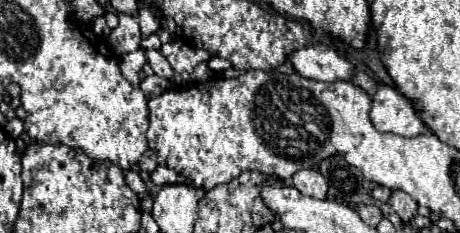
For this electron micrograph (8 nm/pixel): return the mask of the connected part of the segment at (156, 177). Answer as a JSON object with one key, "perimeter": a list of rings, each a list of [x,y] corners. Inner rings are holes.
{"perimeter":[[[158,166],[152,174],[150,174],[150,180],[158,186],[164,186],[164,184],[176,184],[176,182],[188,182],[186,178],[178,176],[174,170],[166,168],[166,166]]]}

